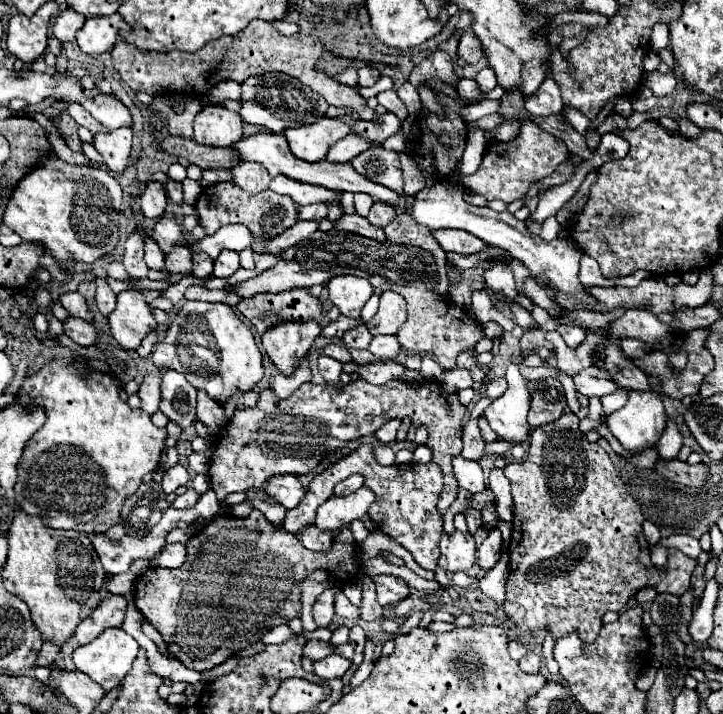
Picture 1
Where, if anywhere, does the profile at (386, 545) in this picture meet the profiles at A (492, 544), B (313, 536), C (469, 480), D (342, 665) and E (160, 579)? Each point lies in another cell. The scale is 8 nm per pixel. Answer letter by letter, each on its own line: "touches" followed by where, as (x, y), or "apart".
A: apart
B: apart
C: apart
D: apart
E: touches (358, 553)

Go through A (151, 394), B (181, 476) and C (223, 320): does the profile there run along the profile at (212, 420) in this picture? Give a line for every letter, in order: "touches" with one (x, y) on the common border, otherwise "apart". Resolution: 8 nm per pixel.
A: apart
B: apart
C: touches (210, 397)

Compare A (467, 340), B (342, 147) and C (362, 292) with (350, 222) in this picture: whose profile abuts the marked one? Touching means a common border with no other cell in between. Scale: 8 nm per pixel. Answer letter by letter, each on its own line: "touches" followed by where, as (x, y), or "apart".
A: touches (360, 235)
B: apart
C: apart

